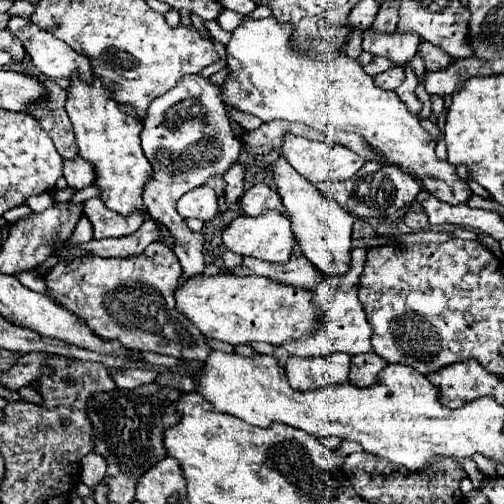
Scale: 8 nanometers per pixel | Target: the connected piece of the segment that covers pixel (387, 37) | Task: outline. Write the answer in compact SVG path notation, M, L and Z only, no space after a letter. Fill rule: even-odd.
M363 30L363 50L371 52L373 56L385 56L395 64L409 64L415 56L421 38L415 32L371 32Z

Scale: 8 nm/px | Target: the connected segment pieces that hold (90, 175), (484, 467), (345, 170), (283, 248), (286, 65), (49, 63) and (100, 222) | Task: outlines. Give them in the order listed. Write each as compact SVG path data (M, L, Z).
M75 156L73 160L65 160L65 168L63 168L63 176L69 184L69 188L85 188L89 184L95 182L95 168L91 166L91 162L83 160L81 156Z
M475 456L475 462L485 476L497 478L497 470L495 470L495 464L491 464L491 460L485 460L485 456Z
M287 136L287 140L283 140L283 148L281 148L283 156L287 158L287 162L311 184L321 184L321 182L343 182L349 180L367 160L359 154L355 154L353 150L341 146L341 144L329 144L329 142L313 142L307 138L299 138L299 136Z
M265 212L263 216L249 218L239 216L231 222L229 228L223 230L223 242L229 250L241 254L241 256L255 256L269 262L287 262L293 254L293 248L297 244L295 234L291 232L291 222L281 212Z
M273 16L263 20L251 20L243 18L239 28L235 28L231 42L227 46L227 64L229 64L229 78L227 88L223 92L223 100L229 106L237 106L241 112L253 114L261 118L263 122L271 120L289 120L289 122L303 122L315 130L321 132L353 132L365 138L369 148L373 148L385 164L397 166L405 174L413 176L417 182L421 182L421 188L435 196L441 202L447 204L467 204L471 198L471 188L467 182L457 174L457 168L449 164L447 160L437 158L435 154L435 140L429 132L423 130L419 124L419 118L411 114L405 106L405 102L395 94L381 90L375 86L373 78L363 72L363 66L347 56L339 56L333 62L321 62L319 56L311 54L299 54L291 48L291 32L293 28L289 24L279 24Z
M13 16L13 18L9 20L7 30L11 30L13 36L17 36L17 38L23 42L23 46L25 46L27 54L31 56L35 68L37 68L41 74L45 74L47 78L53 78L53 80L69 80L71 72L79 72L83 80L91 82L93 70L91 70L89 60L87 60L83 54L77 54L73 48L69 48L63 40L55 38L51 32L47 32L47 30L43 30L43 28L39 28L39 26L35 26L29 18Z
M91 198L83 206L85 206L83 214L93 224L93 238L95 240L121 238L121 236L133 234L145 222L143 212L135 210L129 216L121 216L117 212L111 212L107 206L103 206L103 202L99 198Z

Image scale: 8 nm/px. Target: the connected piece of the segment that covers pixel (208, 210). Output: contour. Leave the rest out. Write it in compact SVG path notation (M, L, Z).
M199 186L177 200L177 212L183 218L199 218L203 222L217 214L217 194L209 186Z

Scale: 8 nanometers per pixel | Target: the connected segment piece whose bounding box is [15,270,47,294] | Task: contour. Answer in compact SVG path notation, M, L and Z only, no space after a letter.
M29 270L29 272L17 272L15 278L19 282L23 282L23 286L27 286L29 290L35 290L35 292L41 292L41 294L47 294L47 288L45 288L45 282L43 278L35 272L35 270Z

